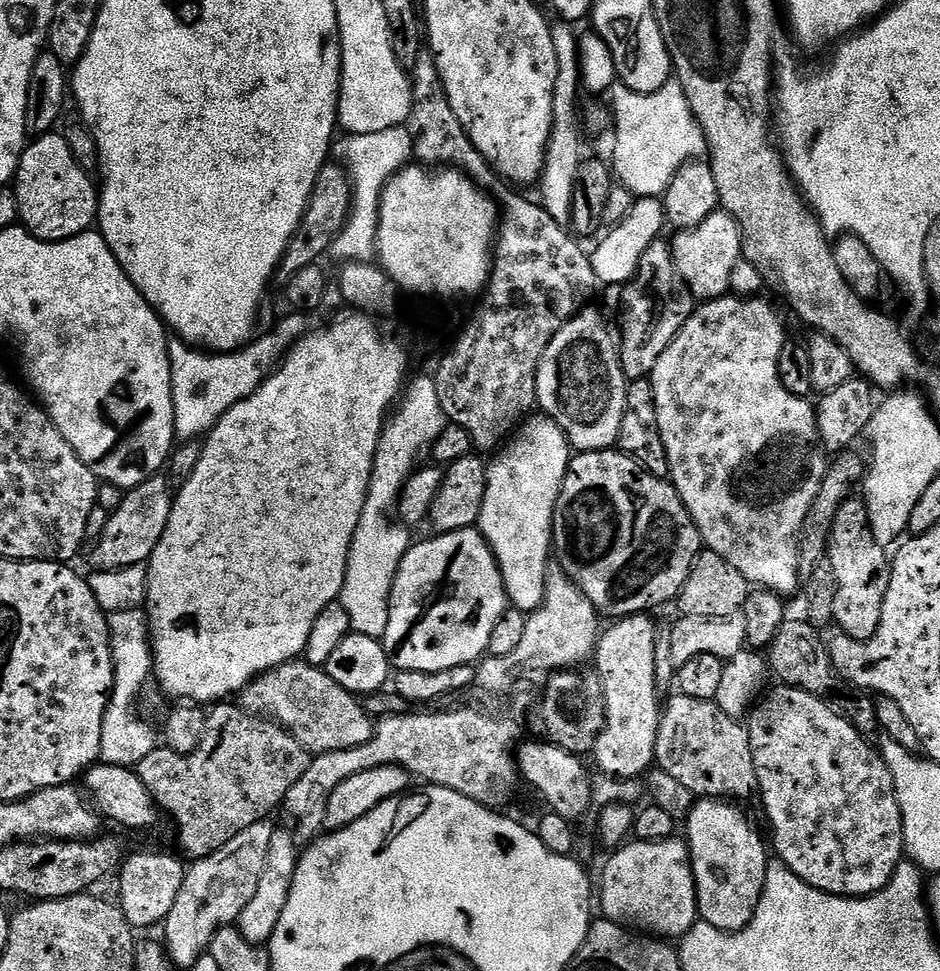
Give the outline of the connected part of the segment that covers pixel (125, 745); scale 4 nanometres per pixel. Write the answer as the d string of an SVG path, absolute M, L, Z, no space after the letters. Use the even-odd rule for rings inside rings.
M140 608L107 613L108 633L112 639L114 686L108 699L108 709L102 722L100 760L105 764L135 769L158 747L158 728L144 717L144 691L153 679L152 641L148 617Z

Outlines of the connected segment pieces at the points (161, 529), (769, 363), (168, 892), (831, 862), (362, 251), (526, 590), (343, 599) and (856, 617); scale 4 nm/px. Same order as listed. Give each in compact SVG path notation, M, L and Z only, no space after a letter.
M151 476L137 488L127 489L122 498L122 506L108 514L102 534L94 540L96 549L92 552L92 560L97 564L97 569L116 571L123 567L147 565L158 542L162 542L162 534L166 534L166 522L170 522L174 488L168 485L169 477L165 476Z
M729 294L719 296L717 300L705 300L692 313L691 318L682 326L682 330L674 338L674 342L658 358L658 366L654 366L651 374L652 389L658 414L658 428L662 434L668 454L668 473L670 483L680 495L680 501L688 508L696 529L700 531L700 539L707 551L718 554L734 566L746 578L749 585L769 588L769 593L785 598L796 587L802 584L800 578L800 532L804 529L806 514L818 498L818 490L822 486L822 478L828 472L830 463L826 449L820 438L820 427L816 421L816 408L808 405L803 396L790 394L780 377L780 359L786 347L784 340L784 320L776 313L776 308L768 300L762 300L759 295L737 296Z
M136 852L133 856L123 857L118 869L118 903L133 929L141 930L140 928L152 928L155 924L156 927L163 925L164 919L170 914L174 898L178 898L178 890L182 890L186 871L185 861L179 855L176 856L171 856L168 852Z
M781 687L779 691L769 691L746 720L758 778L758 800L764 803L772 827L770 844L775 859L820 892L849 898L873 896L888 885L906 856L902 814L890 770L879 751L830 706L797 688Z
M401 126L390 130L378 130L378 134L358 134L357 136L345 135L344 140L337 139L334 144L334 156L341 165L347 168L348 175L352 177L352 212L344 229L332 244L331 255L337 256L337 261L349 260L371 261L376 256L376 239L378 238L378 222L380 221L380 199L384 188L391 182L397 172L409 167L414 156L414 132L411 127Z
M536 414L520 425L503 452L504 456L488 464L478 531L496 556L496 565L500 567L500 577L511 607L531 614L544 602L550 571L548 556L550 560L554 552L552 515L568 472L570 445L555 420Z
M428 375L414 380L407 385L384 429L380 431L370 486L366 502L362 506L362 518L358 518L358 530L354 530L354 538L350 542L346 578L338 601L346 614L350 614L353 633L379 641L383 641L386 626L390 622L390 594L398 566L414 543L414 537L408 533L411 531L399 523L396 517L400 495L412 473L423 461L420 459L435 449L438 438L446 427L446 417L442 402L438 402L435 379Z
M850 498L842 502L838 518L830 530L826 563L834 570L836 597L834 598L834 624L850 640L871 640L882 622L882 606L892 577L889 553L874 538L870 526L868 506L863 499Z

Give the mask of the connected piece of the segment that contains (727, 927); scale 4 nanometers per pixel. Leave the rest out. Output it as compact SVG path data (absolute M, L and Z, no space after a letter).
M700 798L695 803L688 812L686 843L692 856L698 916L703 923L718 930L737 932L752 921L758 910L770 852L765 837L763 840L756 833L747 814L739 812L735 803L723 798Z

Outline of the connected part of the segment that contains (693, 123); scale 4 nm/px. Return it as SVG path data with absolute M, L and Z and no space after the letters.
M669 80L669 84L662 85L657 92L635 92L623 82L613 84L610 89L612 112L616 115L616 145L612 148L610 164L613 169L618 170L619 183L625 184L637 198L663 197L674 174L678 174L682 165L687 164L689 160L703 157L708 150L704 131L700 128L696 115L692 113L692 107L679 80Z

